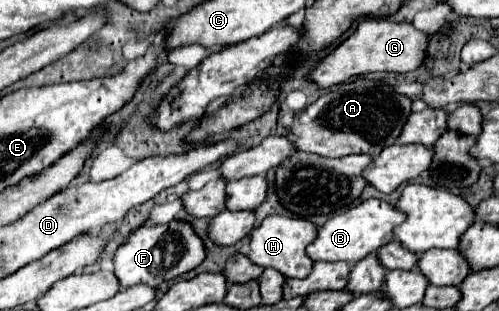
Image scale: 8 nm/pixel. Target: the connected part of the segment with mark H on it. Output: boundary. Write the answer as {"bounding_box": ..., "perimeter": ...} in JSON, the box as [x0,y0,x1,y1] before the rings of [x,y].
{"bounding_box":[248,215,318,279],"perimeter":[[[270,215],[258,227],[252,229],[250,235],[250,251],[248,259],[260,267],[272,267],[280,271],[284,277],[304,279],[312,271],[312,261],[306,257],[306,247],[314,241],[318,227],[300,217],[288,215]]]}

